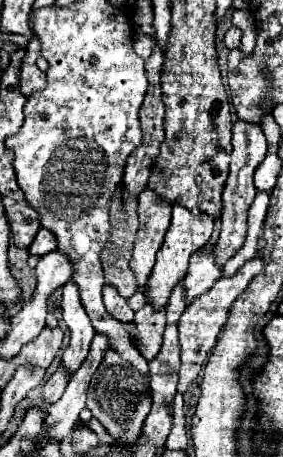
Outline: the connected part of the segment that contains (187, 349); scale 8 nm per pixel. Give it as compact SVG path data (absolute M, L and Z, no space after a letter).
M258 237L258 253L254 259L246 261L236 275L232 277L220 277L214 287L196 297L184 311L184 315L180 317L180 323L178 323L178 331L180 331L180 347L182 347L182 367L180 367L180 381L178 381L178 391L184 393L192 383L194 379L198 377L200 369L204 367L206 359L210 357L214 345L216 345L216 339L218 339L218 333L220 329L224 327L226 319L228 319L228 313L230 313L230 307L232 303L236 301L236 297L248 287L248 283L252 281L252 277L256 277L258 273L262 273L262 245L264 245L264 239Z

